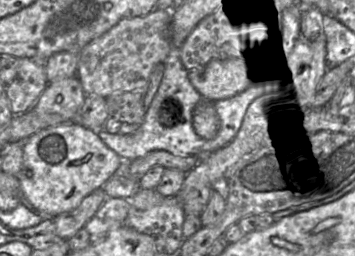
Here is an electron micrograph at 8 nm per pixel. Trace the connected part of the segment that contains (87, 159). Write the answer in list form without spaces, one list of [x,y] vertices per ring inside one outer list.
[[[69,122],[40,130],[23,142],[23,164],[16,177],[20,182],[25,199],[30,204],[38,210],[57,217],[74,210],[86,196],[102,188],[121,163],[122,158],[105,145],[98,133],[82,123]]]

